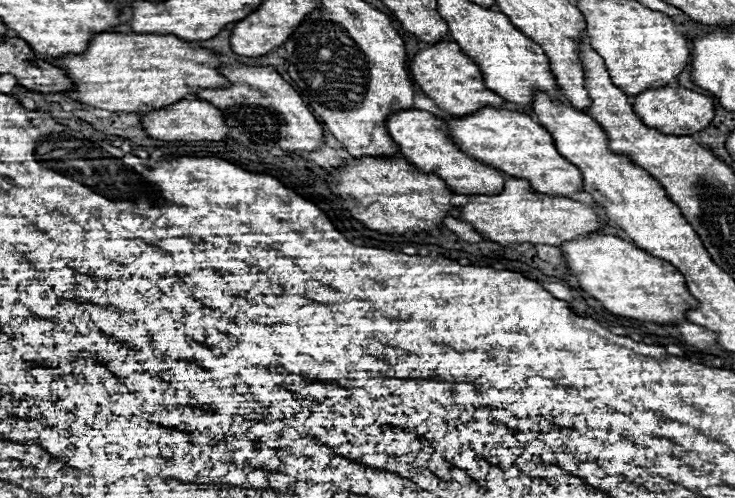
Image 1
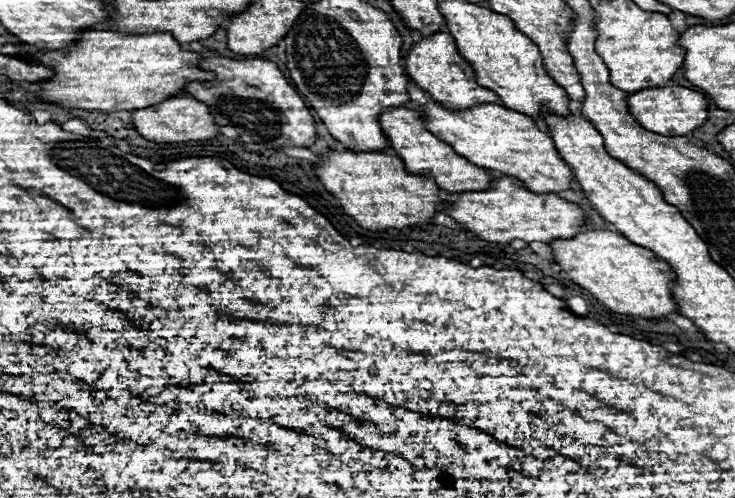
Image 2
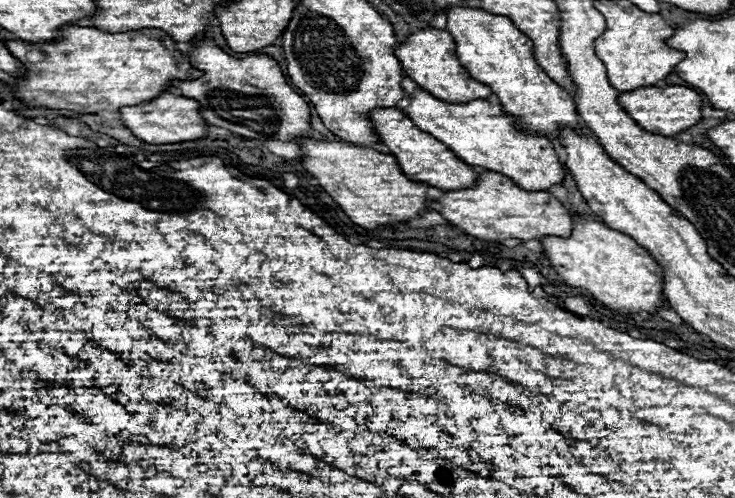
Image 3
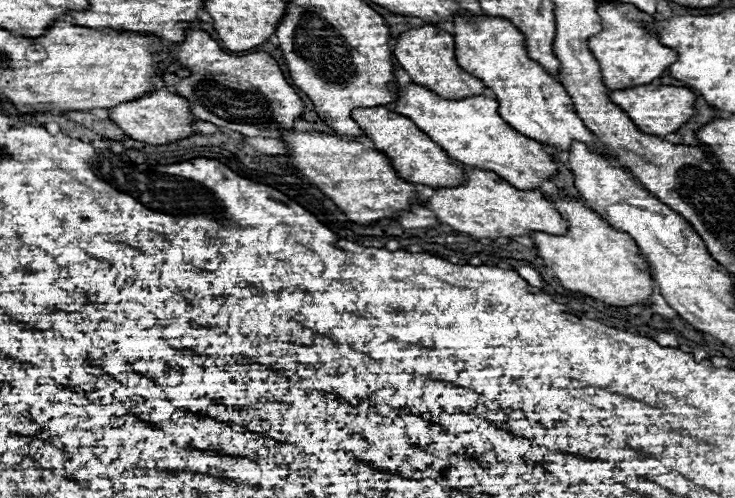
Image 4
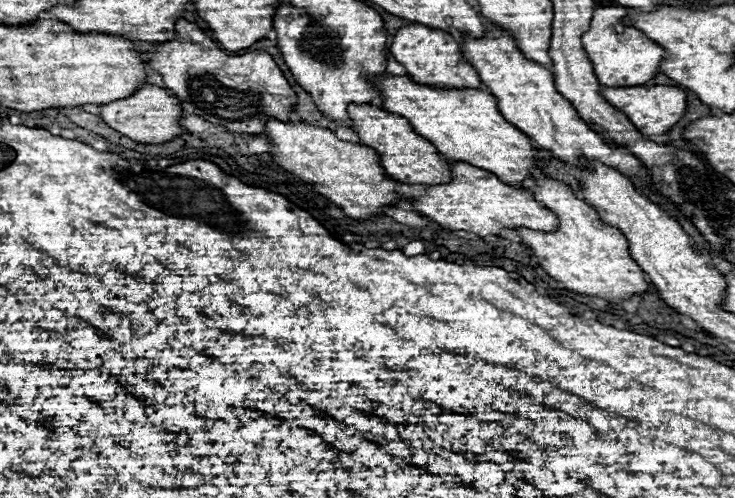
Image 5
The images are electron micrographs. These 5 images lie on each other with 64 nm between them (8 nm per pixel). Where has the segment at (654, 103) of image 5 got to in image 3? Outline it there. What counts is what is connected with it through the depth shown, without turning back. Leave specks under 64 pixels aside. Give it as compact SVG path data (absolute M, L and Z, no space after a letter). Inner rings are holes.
M664 86L664 88L638 88L638 90L630 90L630 92L622 92L618 96L622 108L632 116L632 120L646 132L652 134L660 134L660 136L674 136L684 132L686 128L694 126L702 112L700 112L700 104L702 98L698 92L684 88L684 86Z

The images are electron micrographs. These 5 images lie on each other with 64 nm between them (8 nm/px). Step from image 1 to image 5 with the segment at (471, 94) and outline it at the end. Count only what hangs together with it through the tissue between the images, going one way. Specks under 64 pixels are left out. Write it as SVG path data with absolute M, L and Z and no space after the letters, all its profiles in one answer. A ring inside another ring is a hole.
M410 24L396 32L388 50L406 68L408 76L418 84L440 86L440 88L478 88L480 86L480 78L476 70L464 60L464 56L460 54L458 42L448 32L430 30L420 24Z

